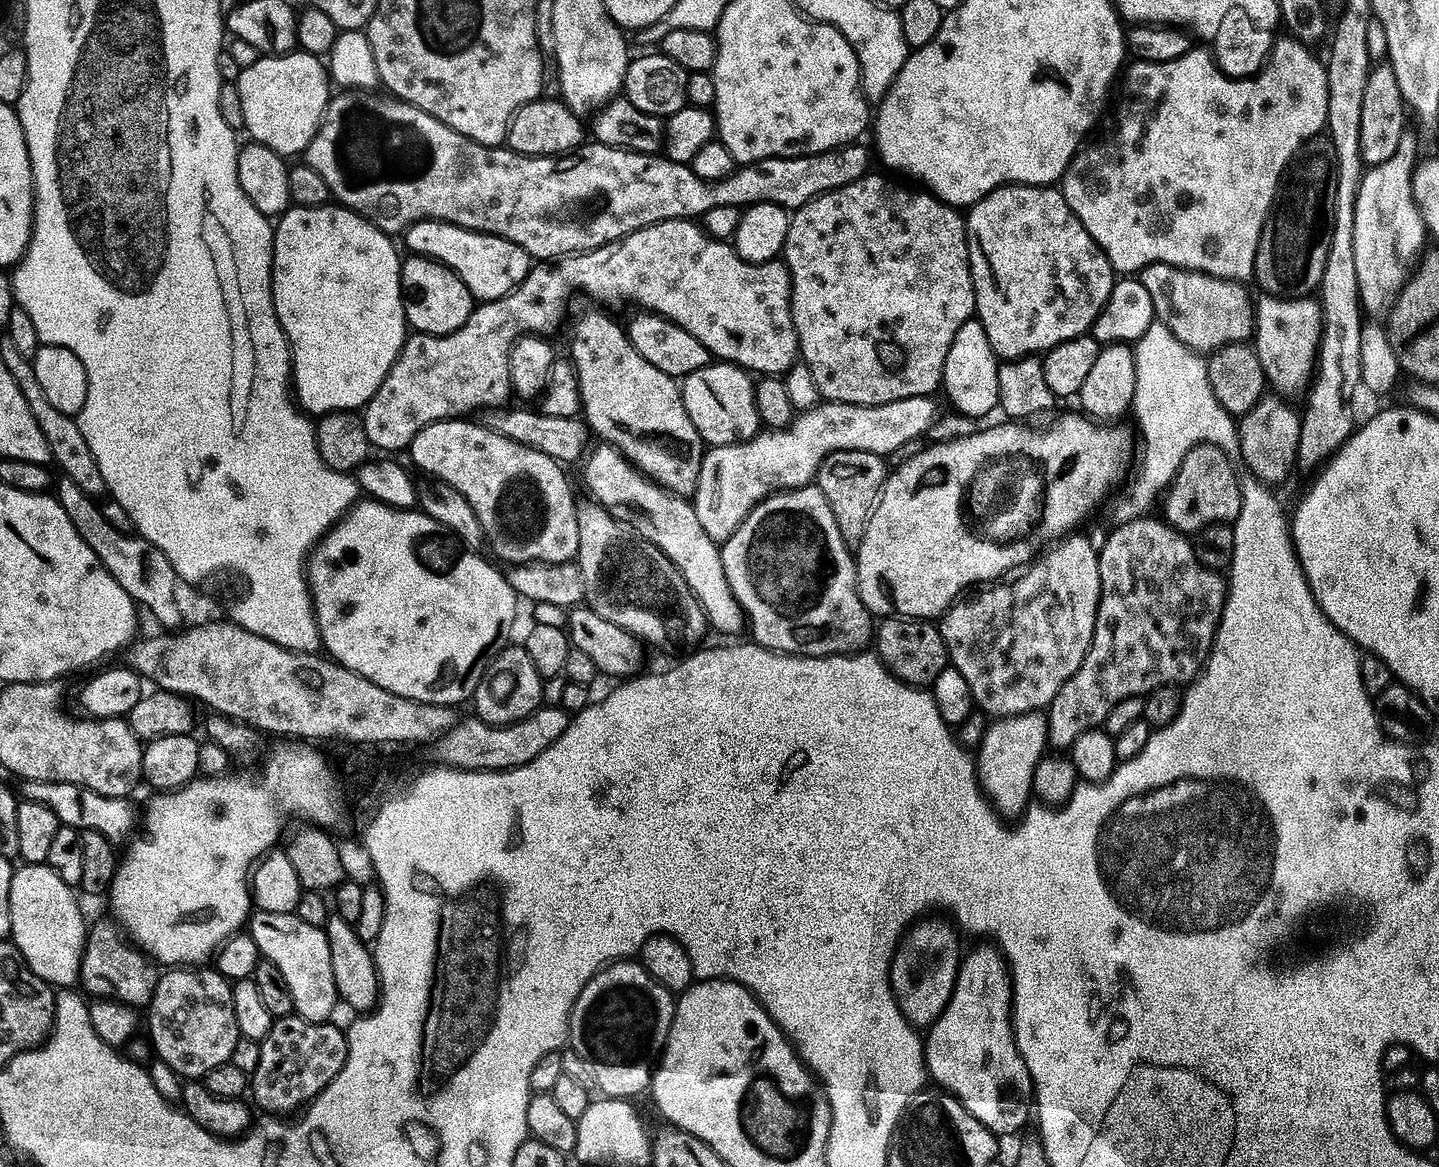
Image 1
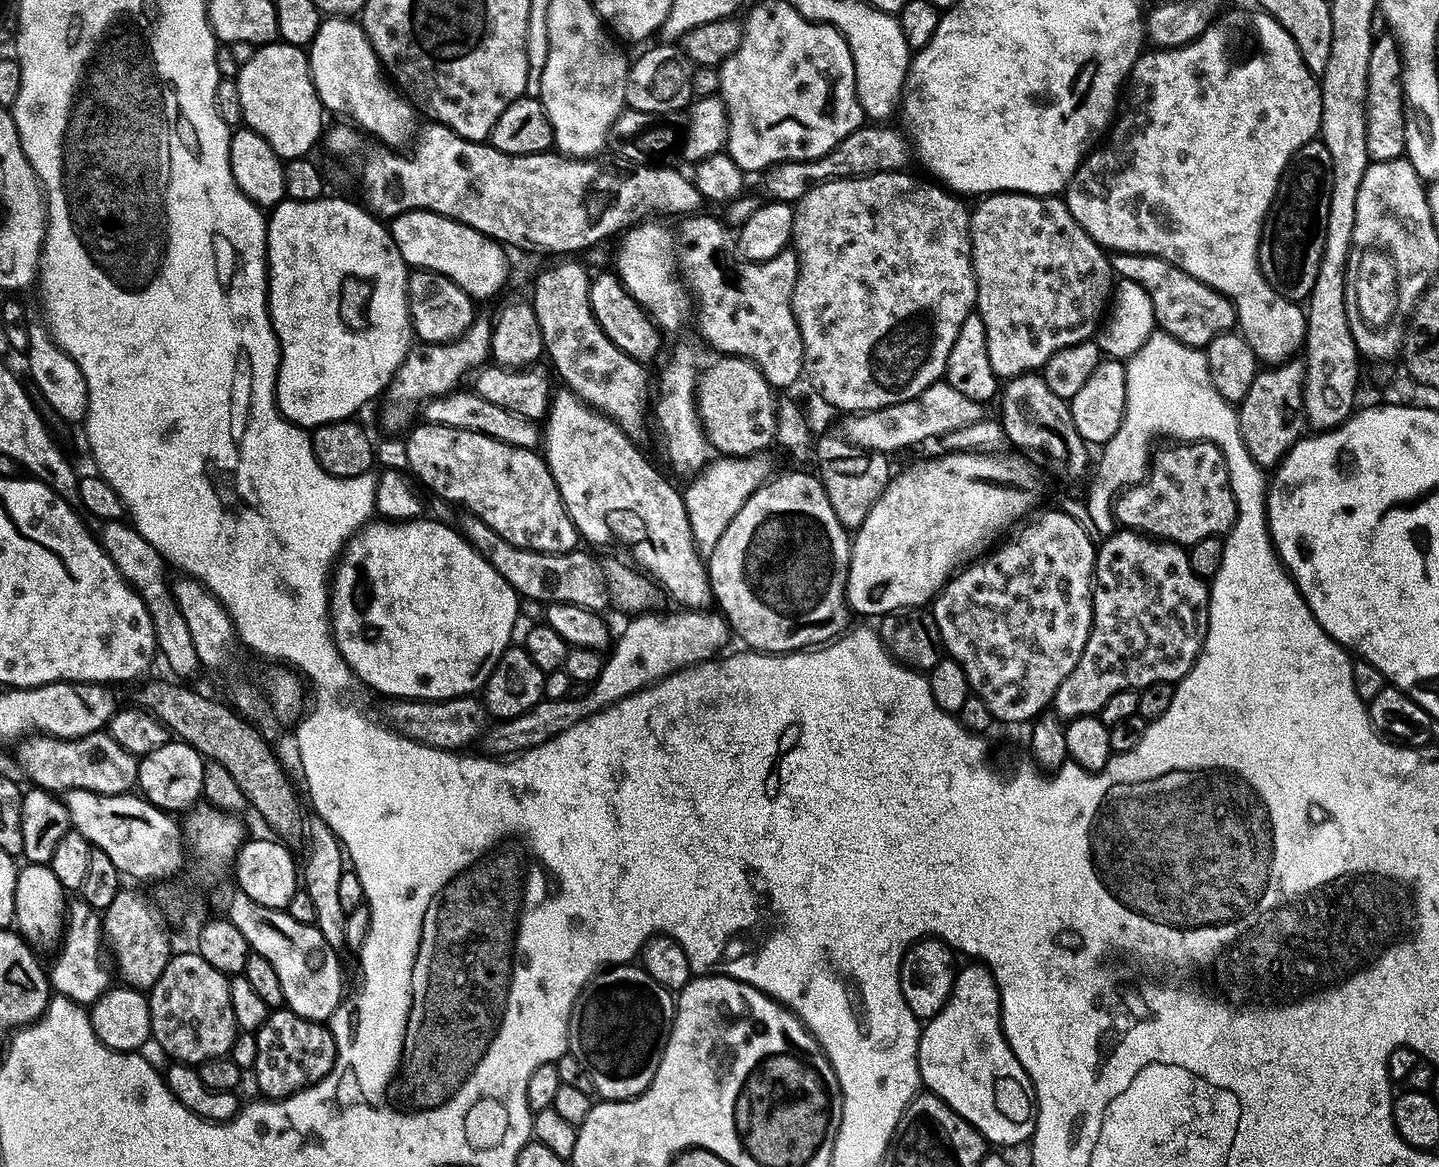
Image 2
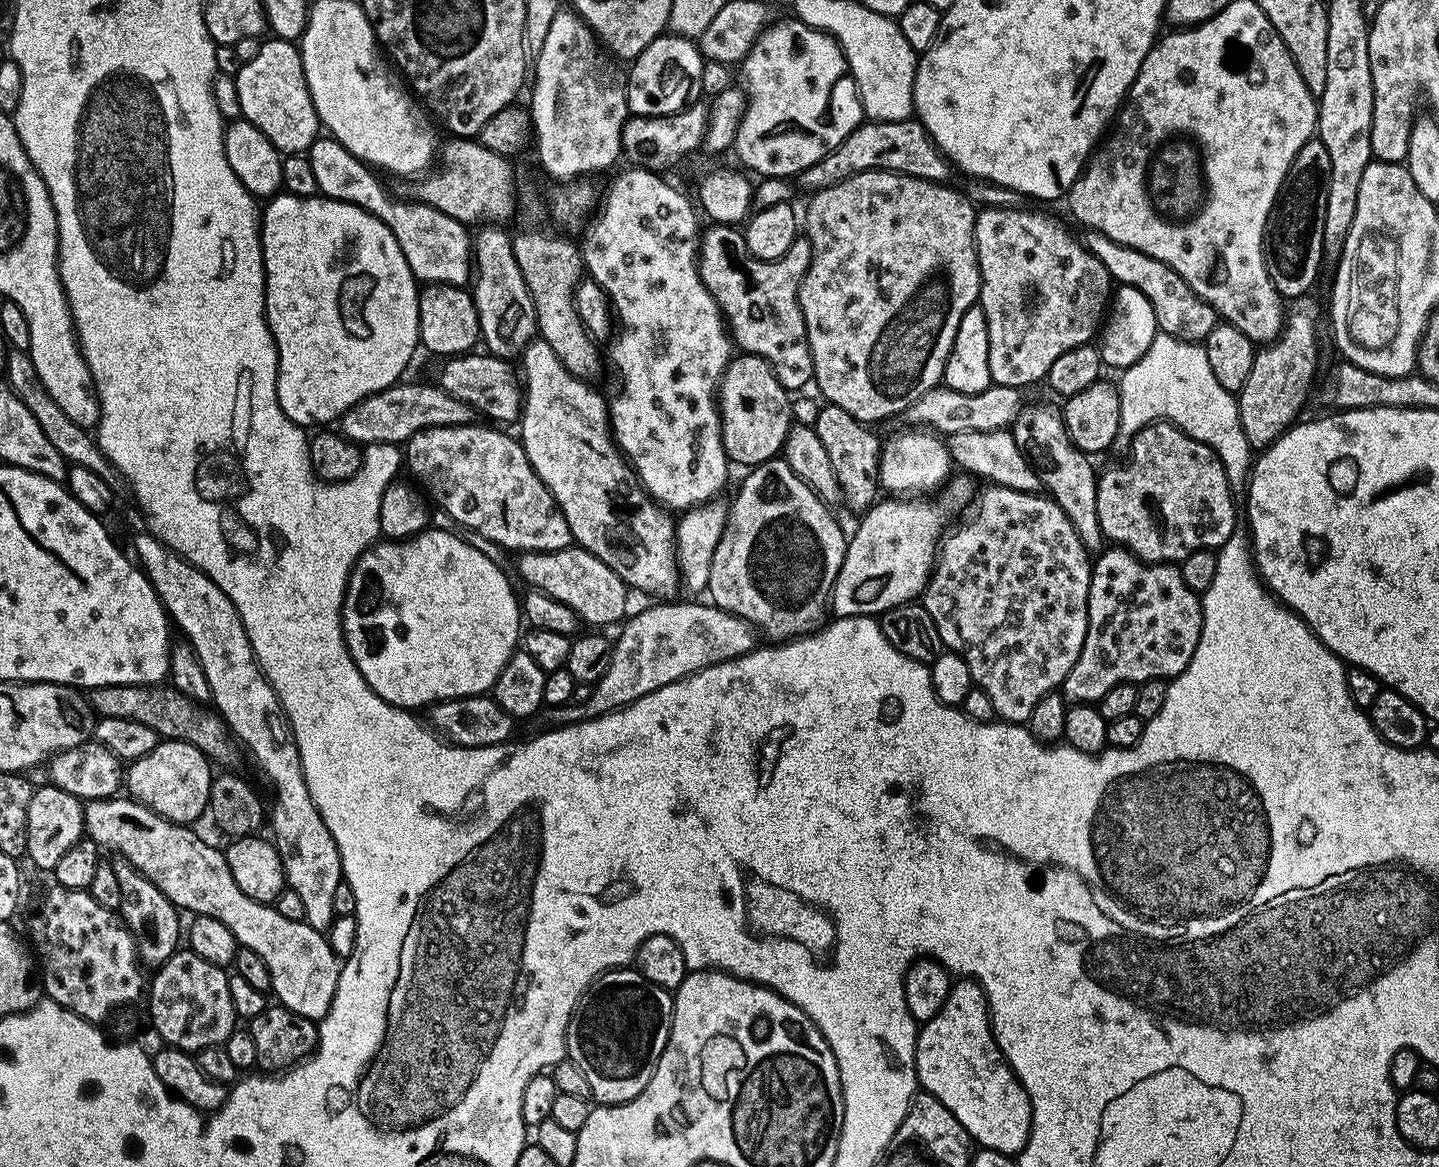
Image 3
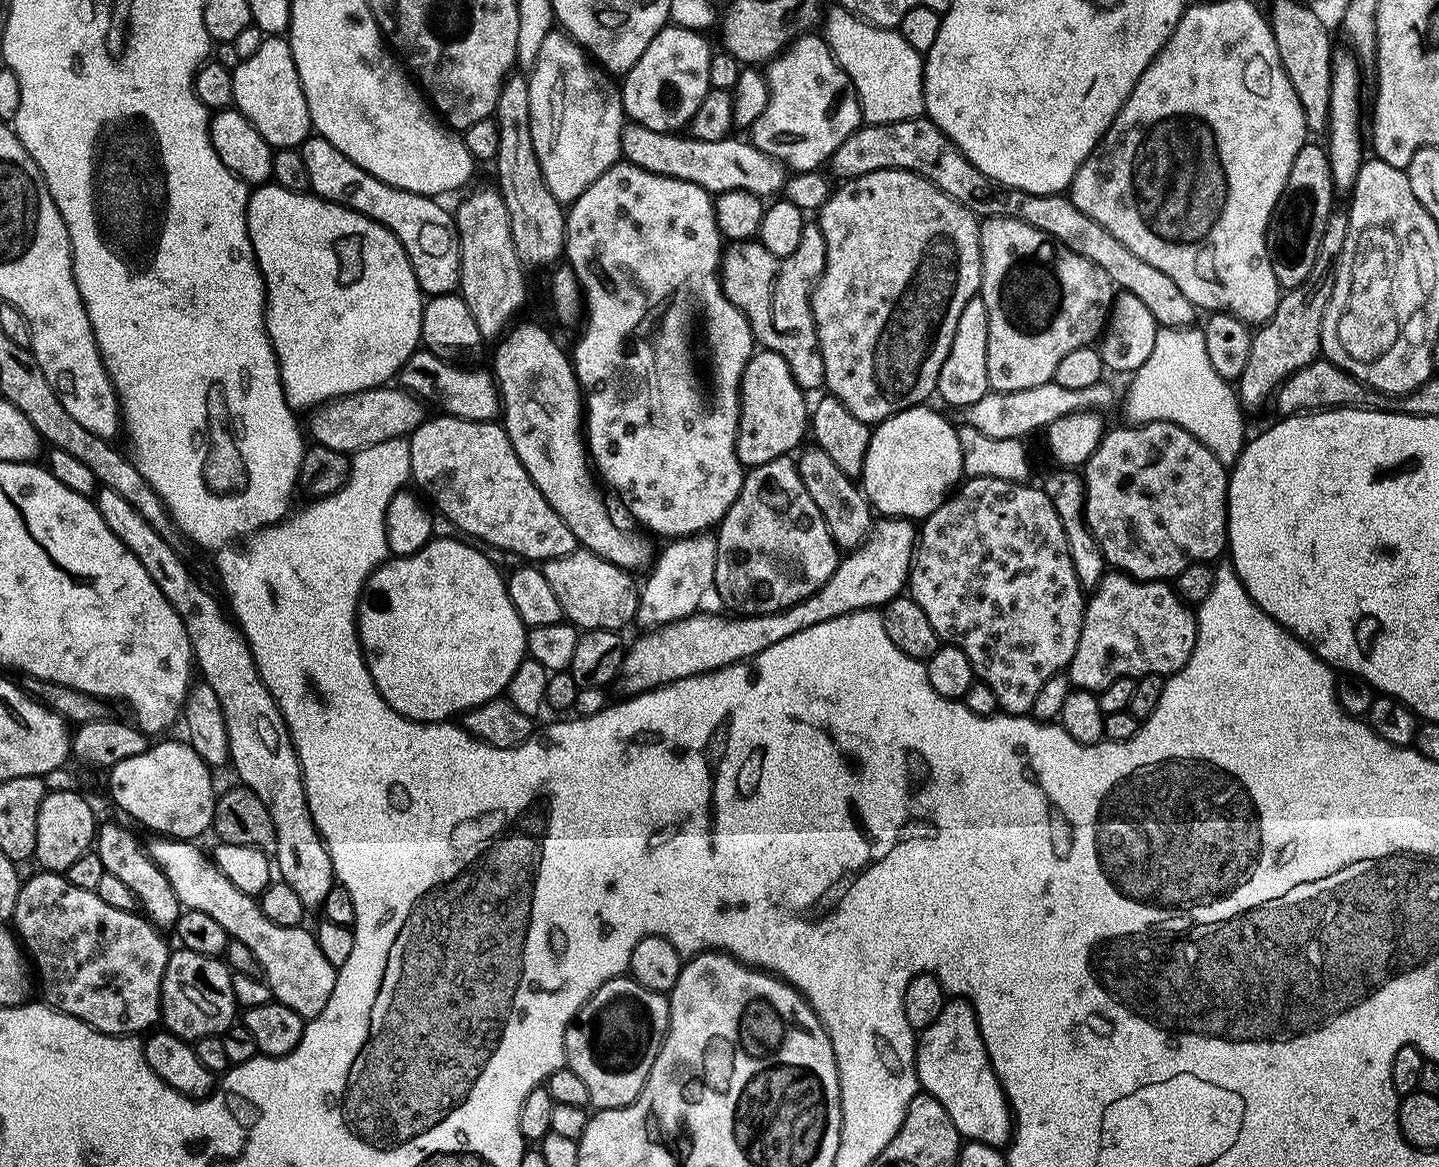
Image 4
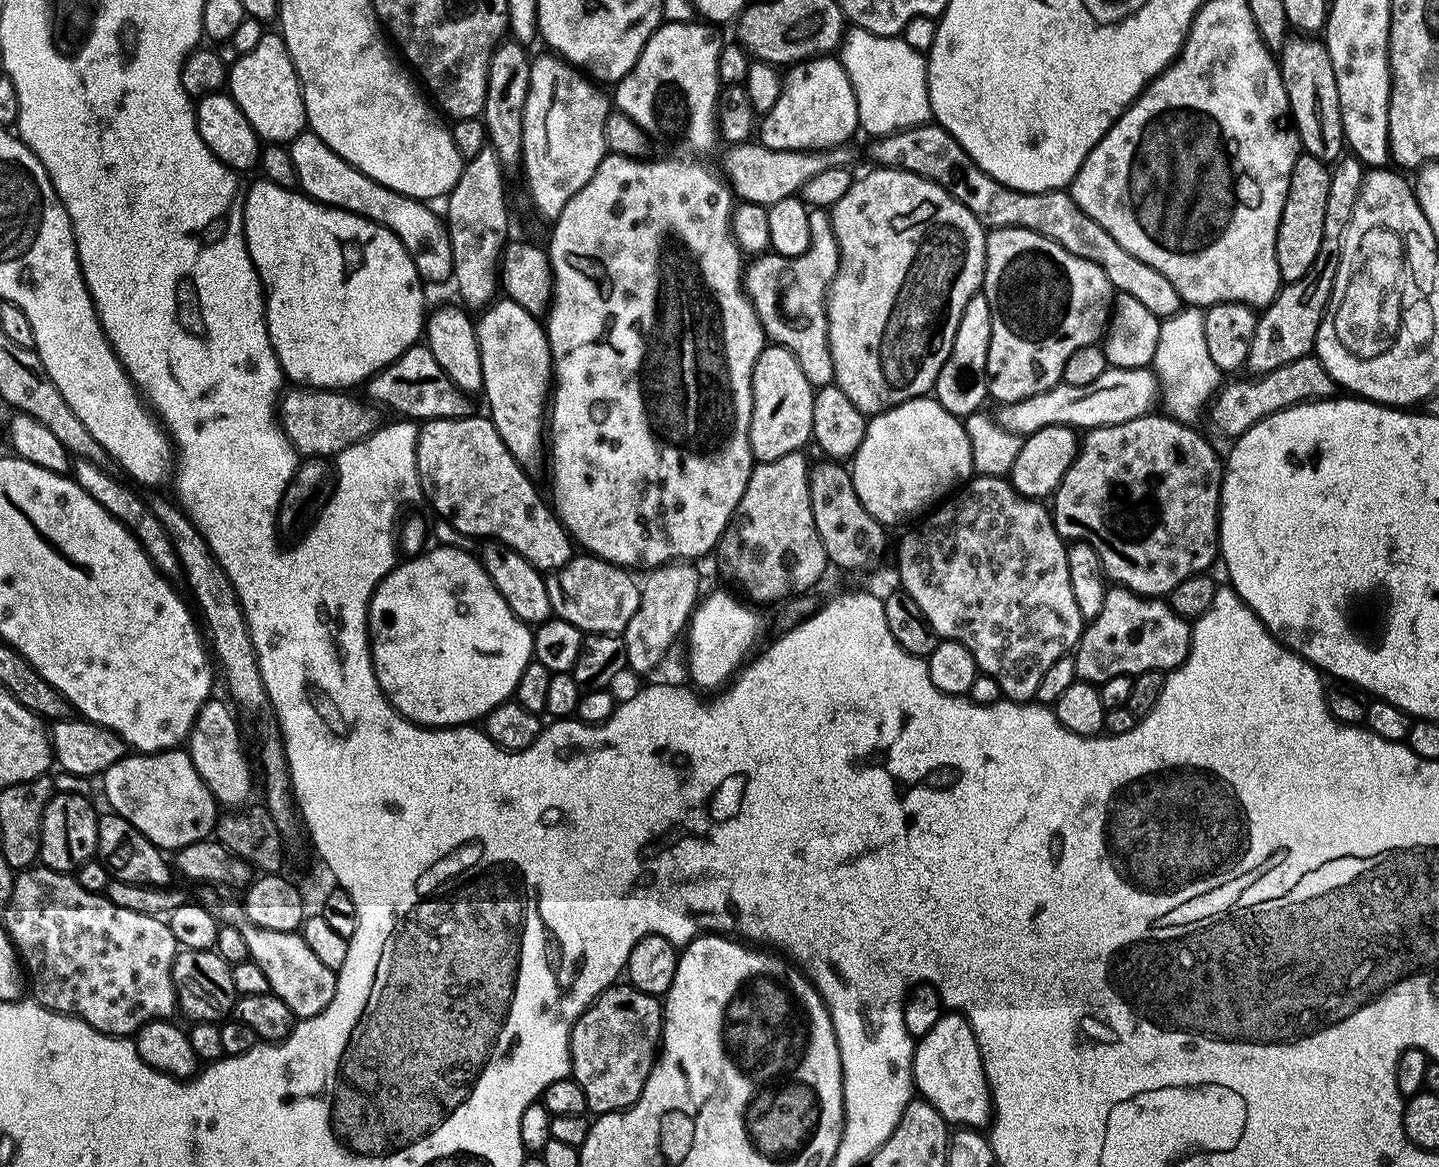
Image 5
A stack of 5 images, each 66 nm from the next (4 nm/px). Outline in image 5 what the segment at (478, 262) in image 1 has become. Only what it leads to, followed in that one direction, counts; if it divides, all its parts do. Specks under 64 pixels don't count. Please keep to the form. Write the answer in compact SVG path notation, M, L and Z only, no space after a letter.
M306 130L299 138L293 140L290 145L290 151L294 170L297 171L299 180L298 188L303 195L309 196L311 200L317 200L319 204L324 204L327 208L341 208L344 212L372 220L376 224L381 224L383 228L391 230L404 243L408 253L412 255L412 261L418 270L421 280L429 285L444 284L447 280L449 283L453 279L454 250L450 242L448 225L442 219L441 213L439 216L438 213L431 212L428 209L431 207L427 203L412 200L409 196L403 196L378 182L374 182L374 178L362 174L362 170L358 170L350 162L346 162L341 156L334 154L334 150L330 150L330 146L326 146L326 142L322 142L322 138L318 138L315 132L311 130Z

